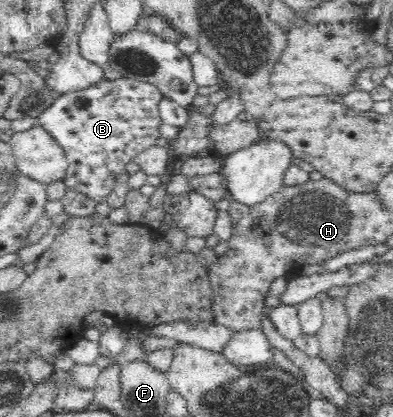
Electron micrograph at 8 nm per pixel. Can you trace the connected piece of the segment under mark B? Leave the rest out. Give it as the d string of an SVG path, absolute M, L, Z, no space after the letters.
M128 77L104 79L90 88L60 94L39 119L64 148L69 164L64 178L66 188L84 193L97 203L106 200L126 164L161 137L159 104L163 97L154 84Z

